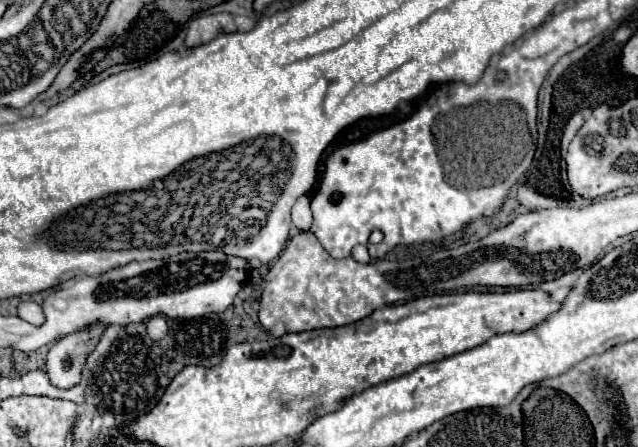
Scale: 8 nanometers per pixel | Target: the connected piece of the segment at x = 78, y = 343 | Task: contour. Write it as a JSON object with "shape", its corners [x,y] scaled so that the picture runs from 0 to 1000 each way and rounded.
{"shape":[[[144,727],[88,763],[88,772],[75,785],[72,808],[72,830],[82,861],[103,870],[125,852],[125,826],[135,808],[135,794],[150,776],[160,740],[163,727]]]}

